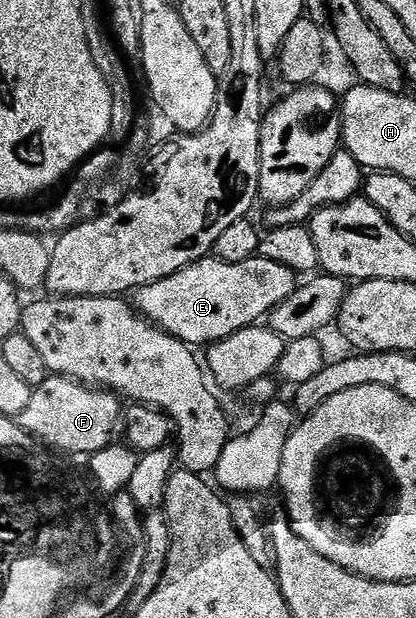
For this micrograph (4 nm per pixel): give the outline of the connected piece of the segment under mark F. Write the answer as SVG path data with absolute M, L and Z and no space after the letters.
M51 377L33 388L27 409L19 416L22 428L37 431L62 447L72 447L70 456L88 457L114 442L113 426L123 415L123 403L112 391L78 383L68 377Z

